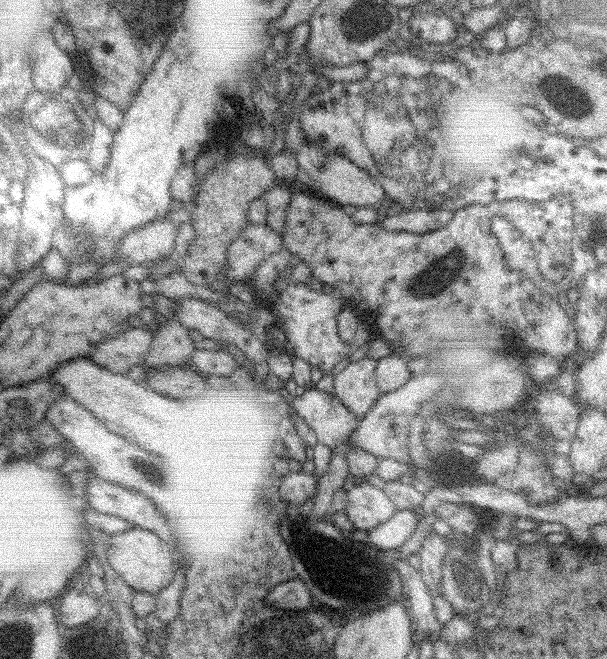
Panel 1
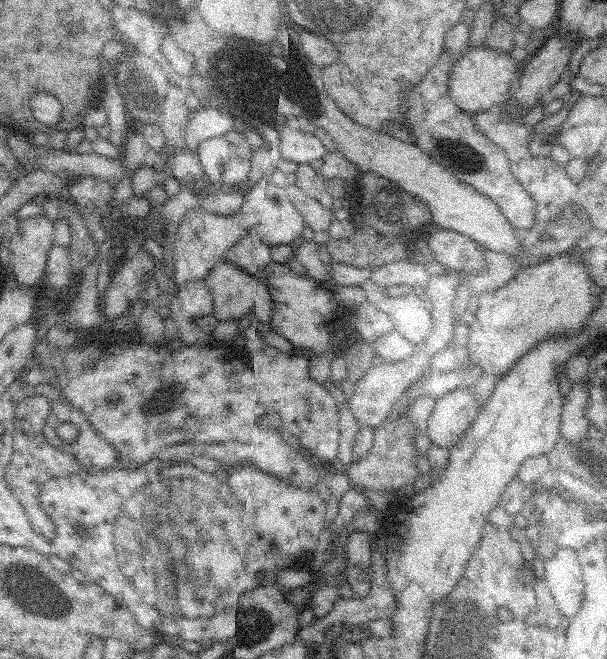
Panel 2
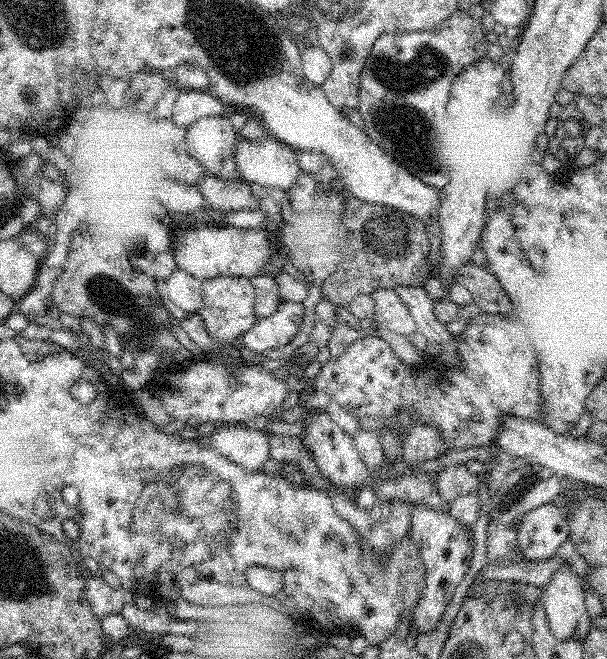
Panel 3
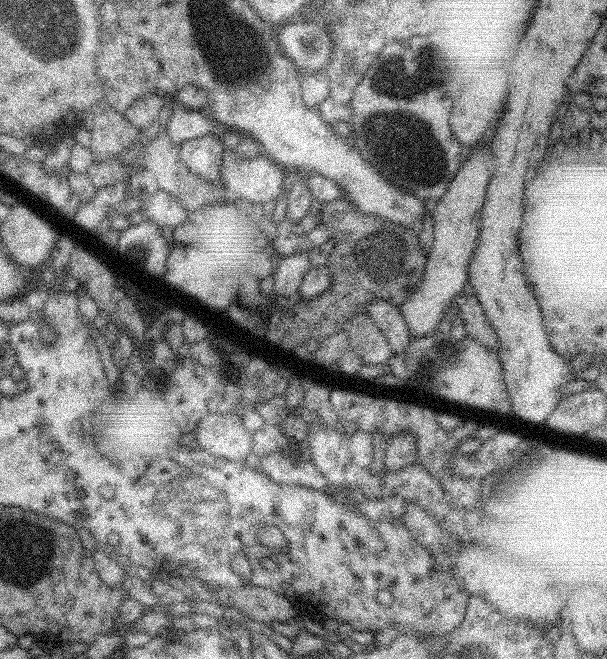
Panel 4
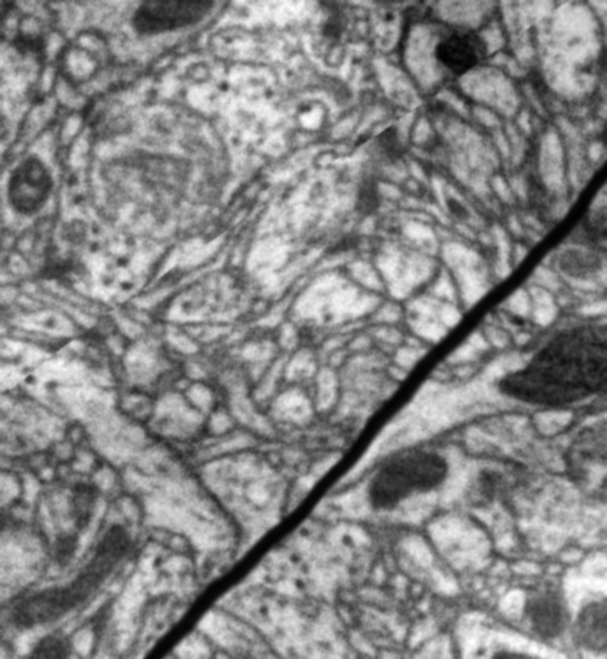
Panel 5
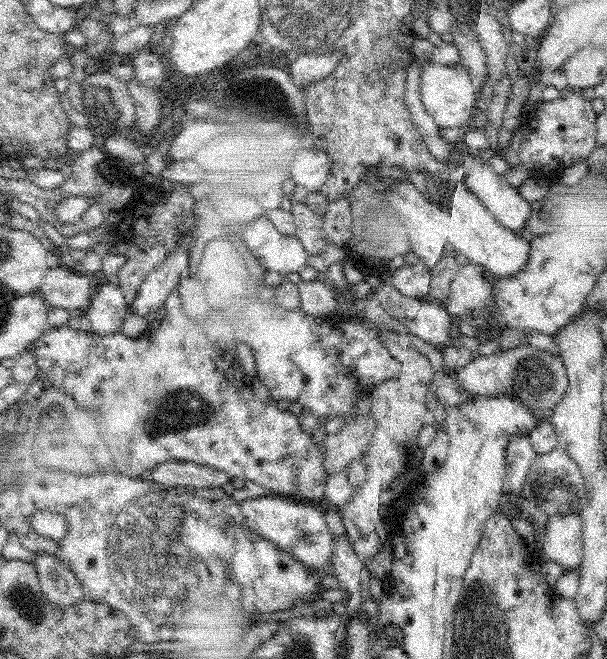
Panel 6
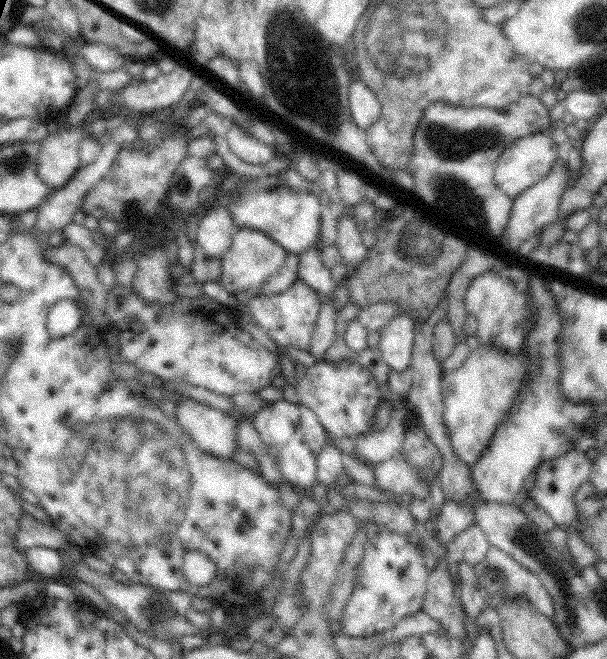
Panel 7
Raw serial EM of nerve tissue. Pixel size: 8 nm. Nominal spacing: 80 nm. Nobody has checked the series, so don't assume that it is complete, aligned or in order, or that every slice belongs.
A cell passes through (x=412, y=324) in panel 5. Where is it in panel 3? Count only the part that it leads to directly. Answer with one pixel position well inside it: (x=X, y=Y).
(x=204, y=254)

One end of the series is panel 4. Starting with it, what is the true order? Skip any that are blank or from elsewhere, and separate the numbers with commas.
4, 3, 7, 5, 2, 1, 6

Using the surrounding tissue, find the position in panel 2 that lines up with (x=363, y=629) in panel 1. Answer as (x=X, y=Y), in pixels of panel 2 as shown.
(x=249, y=32)

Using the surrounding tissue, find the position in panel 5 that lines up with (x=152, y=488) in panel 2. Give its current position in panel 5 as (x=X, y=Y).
(x=222, y=170)

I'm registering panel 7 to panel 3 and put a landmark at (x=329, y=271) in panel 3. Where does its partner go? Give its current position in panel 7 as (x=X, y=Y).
(x=356, y=268)

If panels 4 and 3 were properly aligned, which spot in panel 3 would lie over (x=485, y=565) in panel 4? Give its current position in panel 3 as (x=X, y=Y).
(x=477, y=577)

